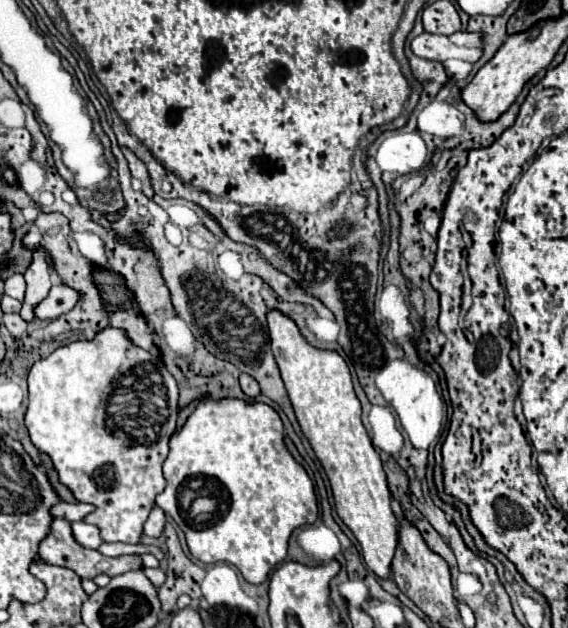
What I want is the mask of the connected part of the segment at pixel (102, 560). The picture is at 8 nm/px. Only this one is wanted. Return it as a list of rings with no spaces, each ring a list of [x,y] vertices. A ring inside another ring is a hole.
[[[53,519],[51,525],[51,533],[41,541],[39,545],[39,553],[37,557],[45,563],[51,565],[61,565],[61,567],[69,567],[73,569],[81,579],[93,579],[99,573],[107,573],[109,577],[115,577],[119,573],[127,573],[131,569],[143,569],[141,557],[139,555],[121,555],[121,557],[107,557],[101,555],[97,549],[85,549],[81,547],[75,539],[73,539],[73,531],[71,531],[71,523],[65,519]]]

